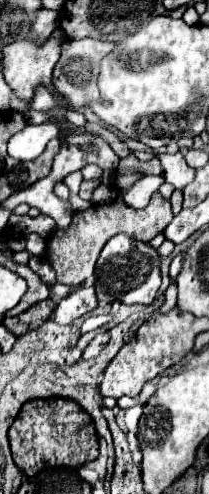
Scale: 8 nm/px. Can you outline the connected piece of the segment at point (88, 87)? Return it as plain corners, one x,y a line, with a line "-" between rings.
80,39
80,41
62,43
62,57
54,69
54,87
72,103
74,109
82,109
100,97
98,95
98,67
100,67
100,61
112,49
114,49
114,43
96,41
96,39

